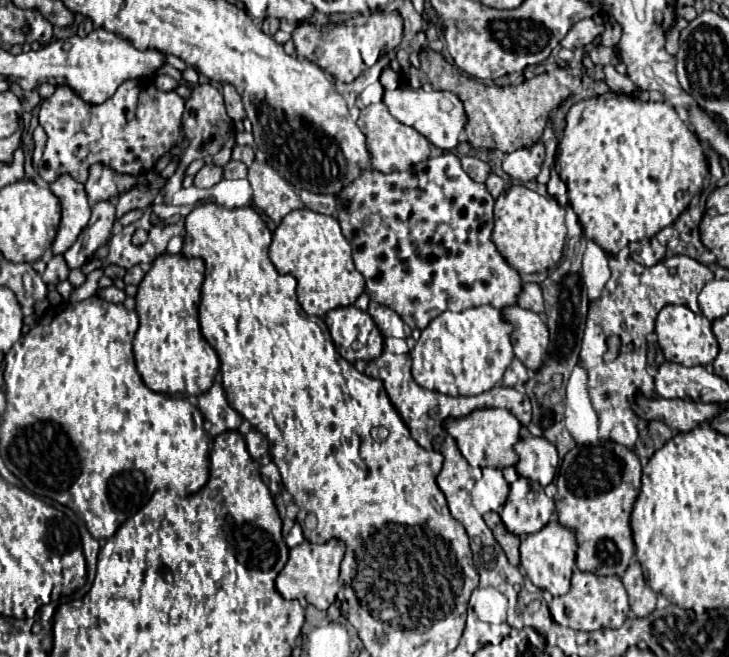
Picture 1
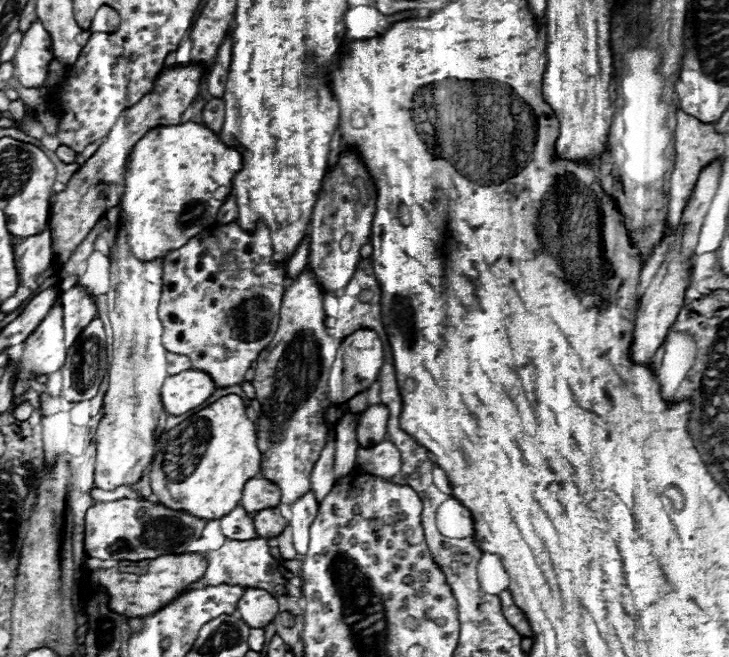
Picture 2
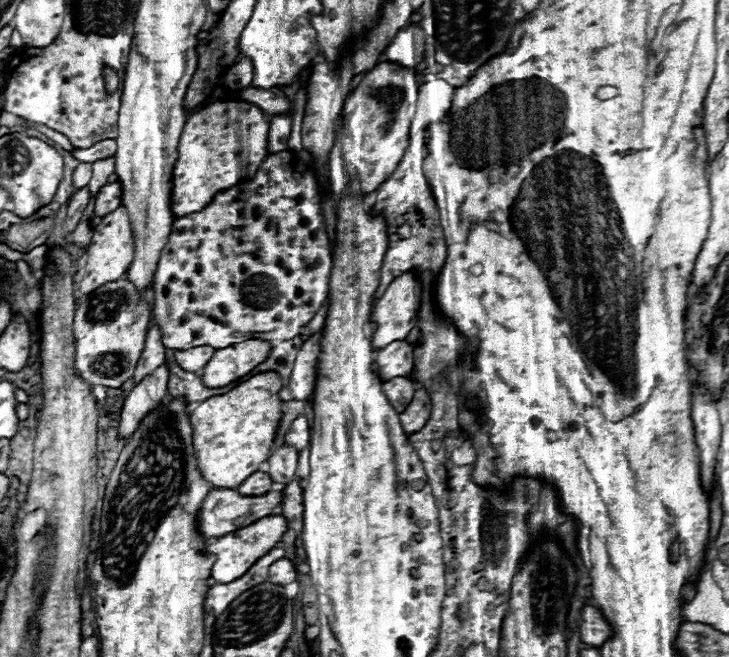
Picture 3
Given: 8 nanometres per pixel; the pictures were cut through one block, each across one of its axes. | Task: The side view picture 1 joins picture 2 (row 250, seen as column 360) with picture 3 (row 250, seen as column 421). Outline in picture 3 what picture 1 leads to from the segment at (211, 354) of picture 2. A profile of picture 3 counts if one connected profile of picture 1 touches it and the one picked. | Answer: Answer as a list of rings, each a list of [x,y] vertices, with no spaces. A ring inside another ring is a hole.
[[[290,150],[272,154],[252,180],[216,194],[204,210],[174,220],[154,276],[154,322],[162,332],[162,344],[170,350],[196,346],[220,350],[246,338],[290,340],[326,300],[330,268],[330,242],[312,170]]]

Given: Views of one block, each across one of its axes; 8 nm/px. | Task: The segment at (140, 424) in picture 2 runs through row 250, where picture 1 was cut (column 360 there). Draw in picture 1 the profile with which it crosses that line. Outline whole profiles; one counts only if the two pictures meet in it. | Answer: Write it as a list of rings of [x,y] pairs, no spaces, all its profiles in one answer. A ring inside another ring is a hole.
[[[370,104],[360,110],[358,128],[366,136],[366,148],[370,154],[370,164],[378,172],[394,172],[394,170],[406,170],[430,156],[430,142],[416,132],[414,128],[398,122],[394,116],[390,116],[386,104]]]

